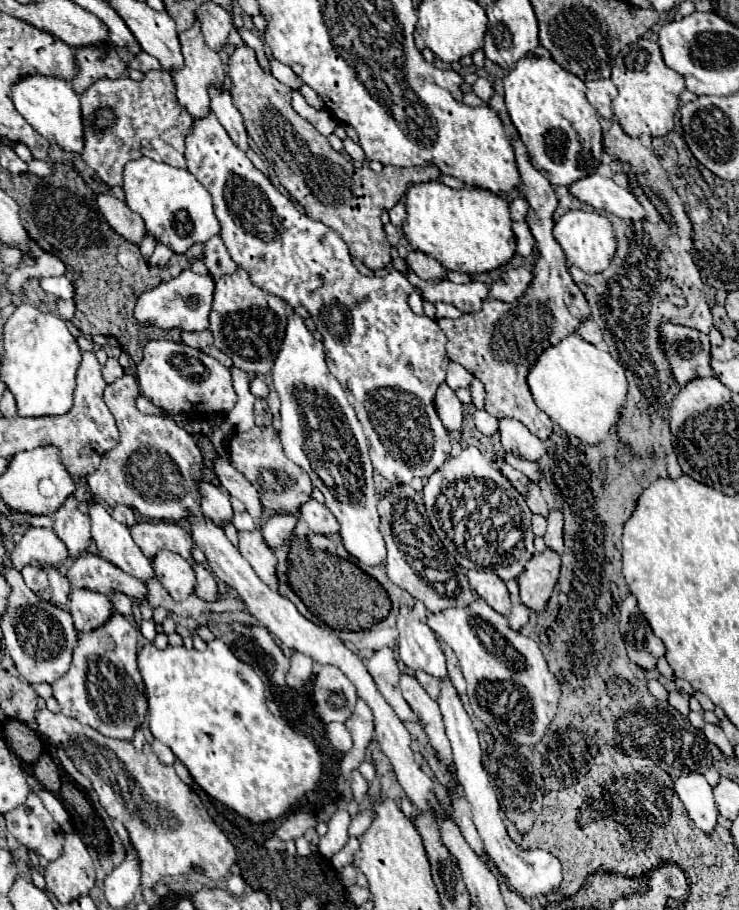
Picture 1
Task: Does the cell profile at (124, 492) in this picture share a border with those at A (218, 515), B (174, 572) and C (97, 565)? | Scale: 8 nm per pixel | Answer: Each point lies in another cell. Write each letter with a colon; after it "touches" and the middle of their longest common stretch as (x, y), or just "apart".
A: touches (198, 496)
B: apart
C: apart

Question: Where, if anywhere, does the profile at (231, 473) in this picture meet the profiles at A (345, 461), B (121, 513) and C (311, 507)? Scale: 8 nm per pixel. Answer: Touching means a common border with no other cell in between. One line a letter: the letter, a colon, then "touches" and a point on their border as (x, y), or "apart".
A: apart
B: apart
C: apart

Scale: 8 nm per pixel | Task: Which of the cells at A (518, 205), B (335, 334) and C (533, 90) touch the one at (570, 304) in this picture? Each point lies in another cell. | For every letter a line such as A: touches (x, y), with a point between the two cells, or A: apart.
A: touches (527, 203)
B: touches (447, 339)
C: touches (532, 162)

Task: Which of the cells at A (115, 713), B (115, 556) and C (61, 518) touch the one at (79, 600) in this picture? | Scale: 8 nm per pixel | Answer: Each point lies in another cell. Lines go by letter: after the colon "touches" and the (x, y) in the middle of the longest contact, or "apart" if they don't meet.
A: touches (98, 625)
B: apart
C: apart

